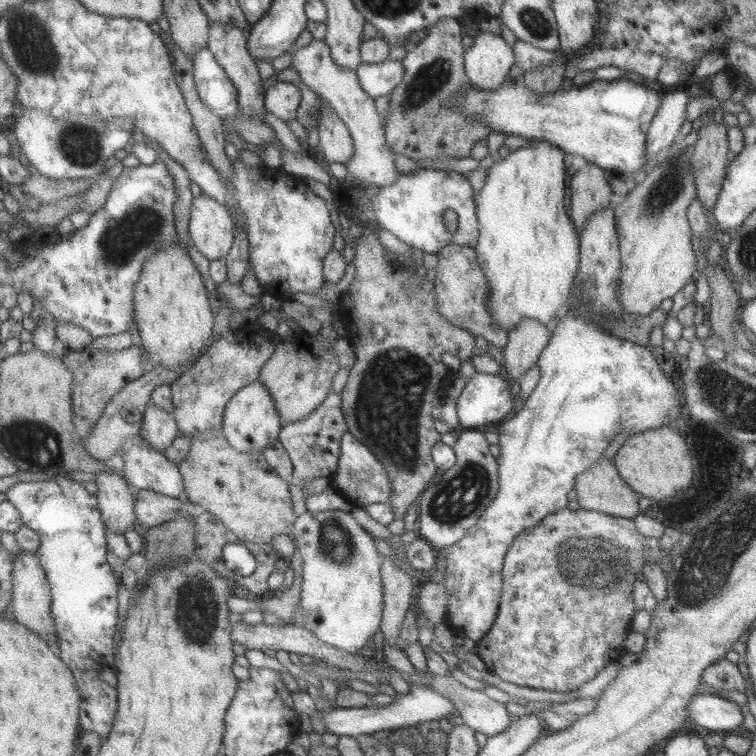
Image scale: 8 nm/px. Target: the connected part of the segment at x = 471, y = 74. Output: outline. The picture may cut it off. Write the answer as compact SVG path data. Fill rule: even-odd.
M480 31L479 35L473 40L472 45L464 50L466 77L474 88L495 90L502 85L502 82L508 79L509 68L514 64L513 49L499 35L494 35L488 31Z

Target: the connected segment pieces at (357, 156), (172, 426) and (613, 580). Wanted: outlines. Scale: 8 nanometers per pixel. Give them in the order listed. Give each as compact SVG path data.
M313 38L305 47L293 48L293 52L289 70L296 70L305 86L329 102L334 113L349 131L355 150L353 156L343 163L347 169L347 176L367 182L371 191L387 187L397 181L399 173L393 166L393 154L385 142L381 114L377 113L373 98L369 98L359 86L355 70L342 70L337 66L331 60L327 45L322 40Z
M148 404L145 408L138 436L153 450L164 450L177 437L177 425L173 413Z
M563 507L554 513L547 514L536 525L517 533L513 537L513 542L510 542L502 562L502 587L497 616L487 634L475 642L473 653L481 658L487 673L491 673L500 680L510 684L559 693L575 691L583 683L594 679L597 673L610 662L614 662L626 654L623 642L625 642L627 635L630 633L630 622L634 612L633 583L637 580L637 574L642 572L642 568L648 562L654 562L659 565L662 558L664 558L664 554L662 553L659 540L642 536L635 529L631 520L625 520L623 517L611 516L610 514L603 514L581 507L577 510L569 510L569 508Z

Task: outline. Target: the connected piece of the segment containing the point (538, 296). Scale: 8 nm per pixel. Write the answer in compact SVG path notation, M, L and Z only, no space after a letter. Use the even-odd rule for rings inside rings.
M531 139L530 146L510 151L505 159L497 159L487 169L483 188L476 203L478 239L473 250L489 285L489 316L498 328L508 332L524 318L532 318L551 327L565 299L571 299L572 283L578 271L578 235L565 214L565 152L544 140Z

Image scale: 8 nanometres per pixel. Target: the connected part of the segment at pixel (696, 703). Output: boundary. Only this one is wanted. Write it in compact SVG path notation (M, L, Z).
M699 692L693 695L691 703L687 706L687 719L697 726L710 730L711 734L723 734L737 728L743 721L743 714L739 704L719 696Z

